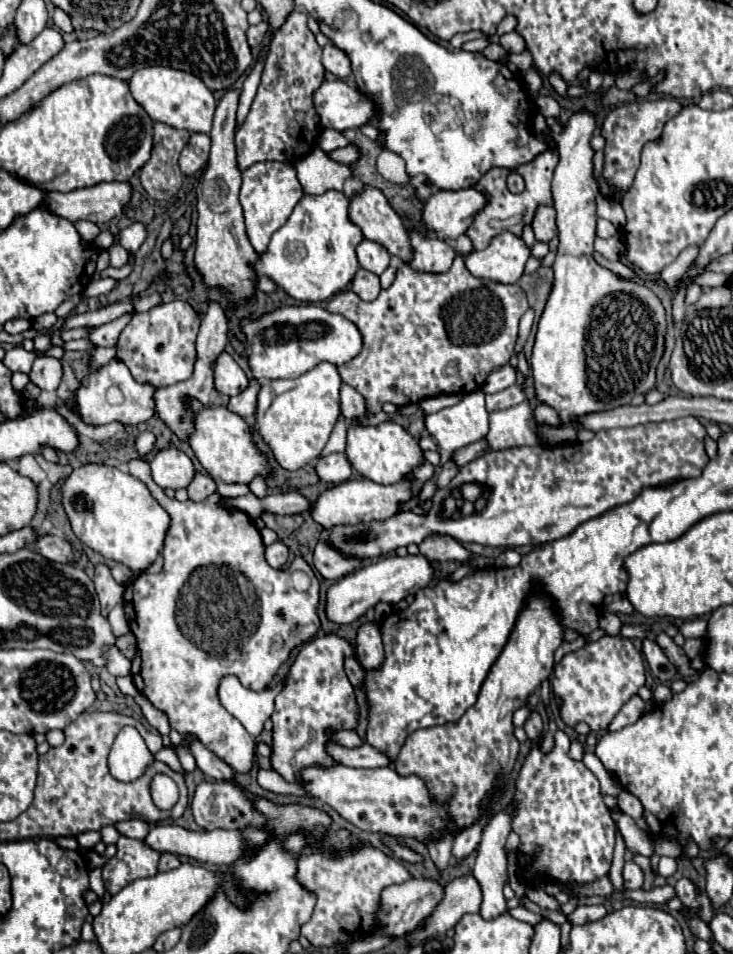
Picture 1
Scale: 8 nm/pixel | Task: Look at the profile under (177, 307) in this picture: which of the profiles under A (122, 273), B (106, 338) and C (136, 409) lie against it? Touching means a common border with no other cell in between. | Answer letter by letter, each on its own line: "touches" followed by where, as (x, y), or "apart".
A: apart
B: touches (123, 328)
C: touches (132, 374)

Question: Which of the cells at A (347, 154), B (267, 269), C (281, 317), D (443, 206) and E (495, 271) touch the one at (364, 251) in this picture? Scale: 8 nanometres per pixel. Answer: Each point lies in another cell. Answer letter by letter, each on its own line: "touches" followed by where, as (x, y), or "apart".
A: apart
B: touches (356, 253)
C: apart
D: apart
E: apart

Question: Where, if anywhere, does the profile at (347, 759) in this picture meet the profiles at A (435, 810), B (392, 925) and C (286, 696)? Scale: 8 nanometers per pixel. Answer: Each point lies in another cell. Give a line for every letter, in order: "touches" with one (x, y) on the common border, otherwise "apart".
A: touches (362, 767)
B: apart
C: touches (328, 753)

